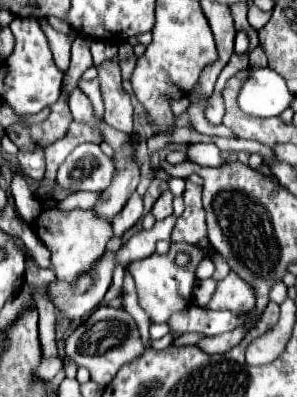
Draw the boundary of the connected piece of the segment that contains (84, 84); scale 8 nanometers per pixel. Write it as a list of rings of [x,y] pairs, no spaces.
[[[97,78],[89,81],[80,79],[78,87],[89,97],[92,102],[96,120],[102,120],[104,114],[104,102]]]

